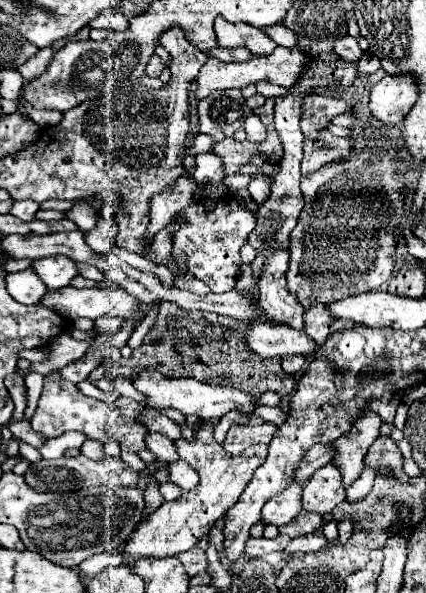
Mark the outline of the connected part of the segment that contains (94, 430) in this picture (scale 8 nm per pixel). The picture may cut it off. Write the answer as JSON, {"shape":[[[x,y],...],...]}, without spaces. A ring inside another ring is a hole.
{"shape":[[[45,379],[43,393],[39,397],[39,407],[33,417],[33,429],[43,433],[47,439],[59,437],[65,431],[81,431],[89,439],[97,439],[101,443],[107,443],[109,439],[117,439],[121,449],[127,451],[139,451],[145,449],[145,435],[149,433],[143,425],[139,425],[133,419],[127,419],[119,413],[115,405],[109,405],[99,399],[85,397],[75,383],[69,381],[49,381]]]}

